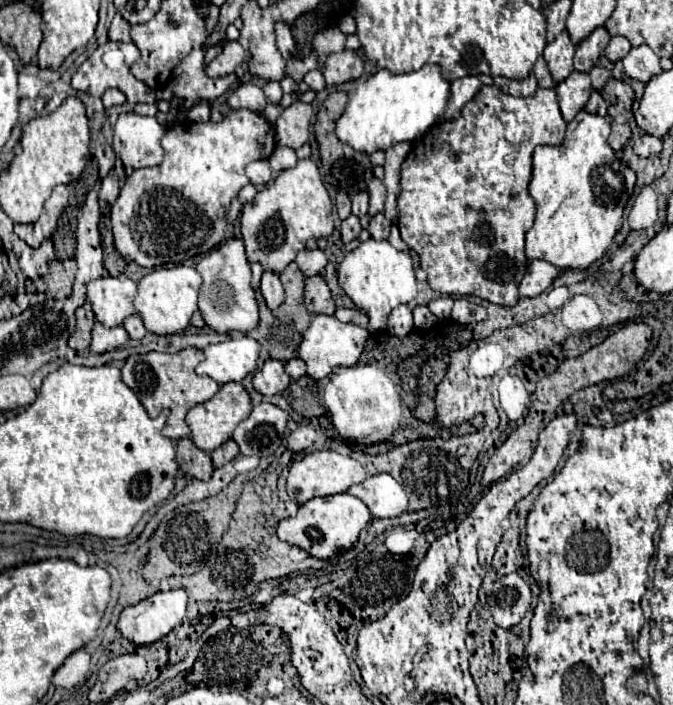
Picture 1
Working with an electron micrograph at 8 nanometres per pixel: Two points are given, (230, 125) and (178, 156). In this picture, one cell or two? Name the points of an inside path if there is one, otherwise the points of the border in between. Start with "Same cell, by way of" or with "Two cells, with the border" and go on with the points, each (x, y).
Same cell, by way of (210, 155), (185, 155)

